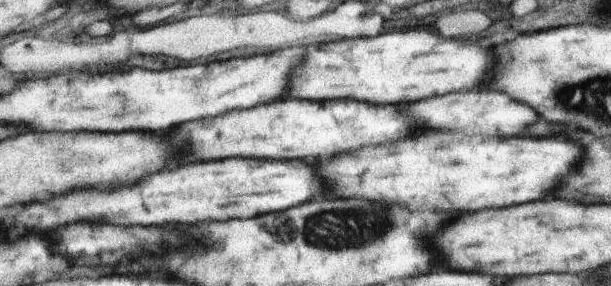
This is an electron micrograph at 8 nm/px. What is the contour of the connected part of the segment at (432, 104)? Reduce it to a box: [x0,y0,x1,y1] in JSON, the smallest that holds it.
[407,90,537,138]

